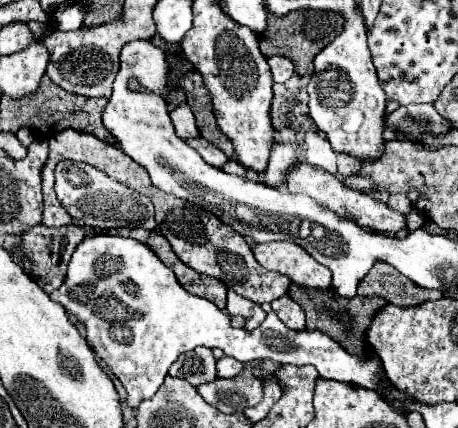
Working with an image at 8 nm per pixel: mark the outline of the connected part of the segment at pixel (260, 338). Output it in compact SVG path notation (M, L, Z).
M86 234L86 240L76 246L72 260L68 264L68 274L64 278L64 284L50 294L50 298L58 304L62 304L68 312L68 316L74 316L86 330L86 340L92 346L92 350L98 354L100 360L106 362L106 366L112 370L112 374L122 382L126 388L126 404L130 408L138 408L142 400L150 398L164 382L164 376L168 374L170 364L182 354L196 346L208 346L208 348L220 348L226 356L236 358L240 362L254 362L254 360L272 360L278 364L312 364L316 366L318 374L328 380L336 382L348 382L356 384L368 390L378 390L380 386L380 360L378 356L370 358L356 358L340 344L334 344L332 338L324 336L322 332L292 332L286 328L274 312L266 316L266 320L254 328L234 328L230 324L230 316L220 310L216 304L212 304L206 298L194 296L180 288L174 272L162 264L162 260L152 252L152 248L140 240L124 238L124 236L110 236L110 234Z

